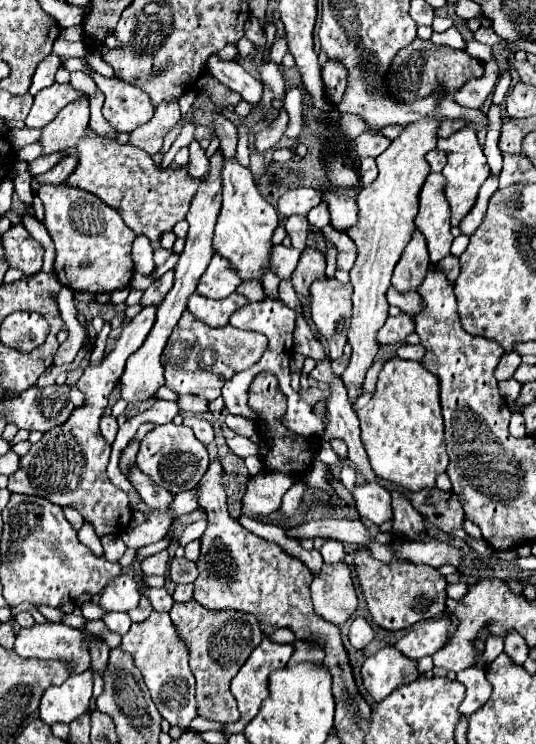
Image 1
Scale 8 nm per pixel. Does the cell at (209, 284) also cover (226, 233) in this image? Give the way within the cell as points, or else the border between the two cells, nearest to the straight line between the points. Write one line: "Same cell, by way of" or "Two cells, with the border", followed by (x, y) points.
Two cells, with the border (215, 254), (219, 254), (220, 256), (223, 256), (227, 261), (229, 261), (229, 267), (233, 269), (234, 272), (238, 273), (241, 282)

